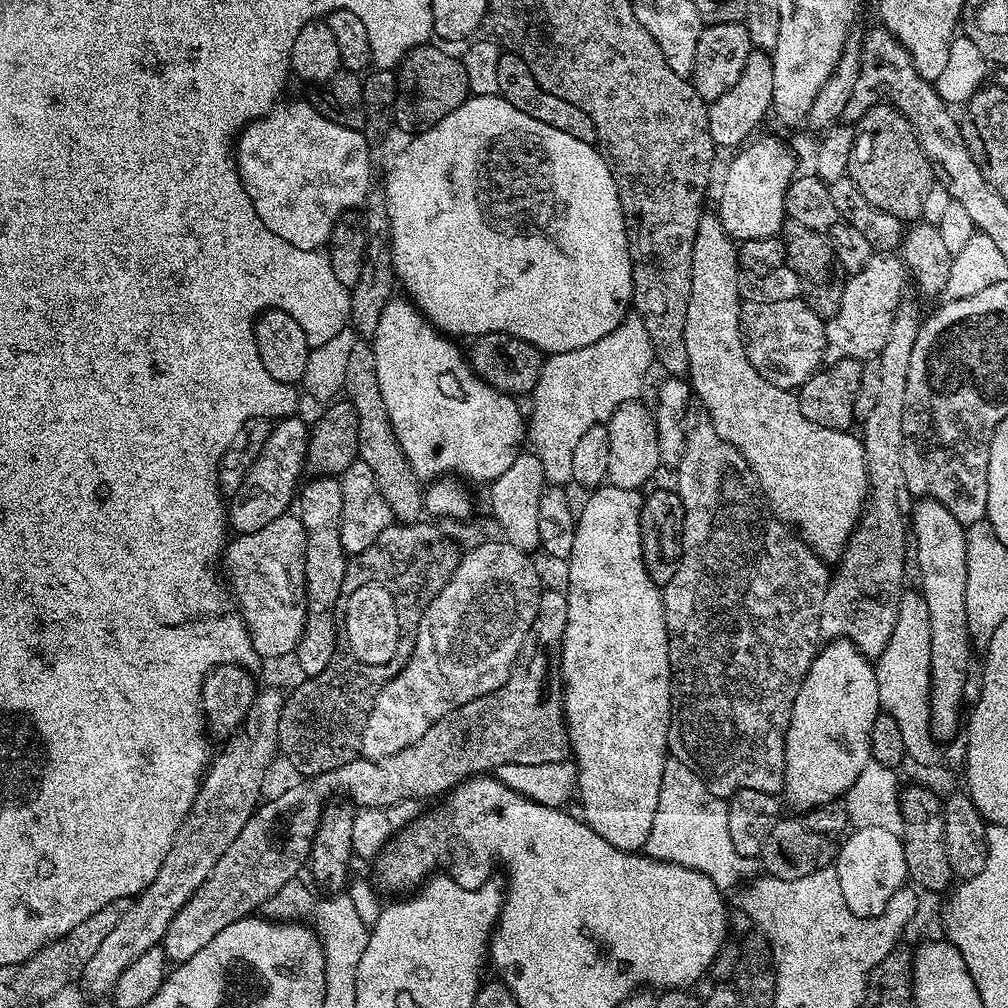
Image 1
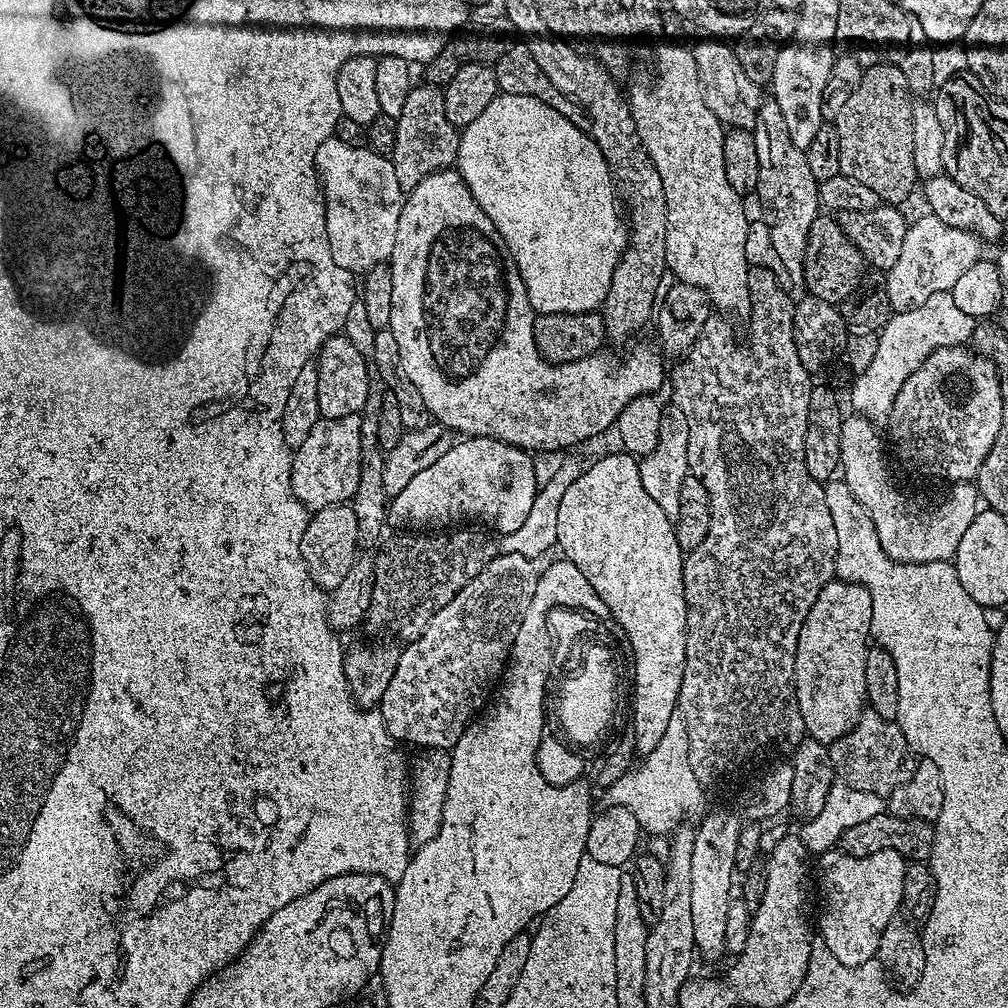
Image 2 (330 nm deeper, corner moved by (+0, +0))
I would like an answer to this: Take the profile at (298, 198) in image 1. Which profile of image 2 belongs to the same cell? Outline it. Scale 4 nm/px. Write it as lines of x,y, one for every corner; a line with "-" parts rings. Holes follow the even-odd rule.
334,134
326,142
322,142
316,151
316,172
320,175
320,186
324,190
324,209
326,210
326,240
330,242
330,254
334,262
338,262
341,272
349,274
365,274
372,267
391,261
392,251
394,250
394,238
398,238
398,218
402,214
402,206
406,195
405,189
398,186
398,177
394,174
394,166
391,159
382,153
373,152
370,147
362,146
355,148
352,144
347,144
344,140
339,140
339,135

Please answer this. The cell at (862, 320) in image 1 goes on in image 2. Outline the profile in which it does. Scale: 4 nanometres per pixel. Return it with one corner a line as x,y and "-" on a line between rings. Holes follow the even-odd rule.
923,215
909,223
898,262
894,262
884,278
893,312
914,310
914,306
922,306
930,294
951,292
958,278
985,255
985,245
973,232
946,226
946,222
934,215

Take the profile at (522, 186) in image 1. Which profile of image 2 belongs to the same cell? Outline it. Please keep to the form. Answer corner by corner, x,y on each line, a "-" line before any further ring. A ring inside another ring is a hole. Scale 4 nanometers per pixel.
500,92
490,102
490,106
486,106
486,110
482,110
482,114
478,114
478,118
474,118
474,122
470,122
460,132
454,168
466,182
470,194
474,194
474,202
478,202
486,218
494,222
498,234
502,234
504,245
522,274
522,282
526,284
533,312
578,314
579,312
595,312
603,305
606,294
610,290
610,278
614,278
614,270
618,266
624,247
628,245
628,226
622,219
622,212
618,207
618,193
616,185
612,183
612,172
608,169
606,158
602,158
602,150
598,150
591,134
585,129
574,126
570,118
562,118
562,114
554,110
554,106
546,106
546,102
538,102
538,98
526,98
526,94

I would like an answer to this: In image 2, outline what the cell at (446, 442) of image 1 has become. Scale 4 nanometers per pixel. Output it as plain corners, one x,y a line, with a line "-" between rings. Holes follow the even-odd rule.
451,167
439,169
430,173
418,186
414,186
405,195
402,214
398,218
398,238
394,238
394,250
390,265
393,272
393,289
391,291
390,322
388,327
392,329
394,339
398,342
398,354
400,365
410,378
410,382
422,394
426,401
426,410
430,410
433,421
445,424
451,428
453,433
461,437
485,436
494,438
498,442
506,442
510,446
518,446
529,454
538,452
559,452
561,450
572,450
575,444
588,440
591,436
600,436
604,431
615,425
618,414
626,410
630,402
639,396
651,396
659,393
659,388
666,384
666,368
664,372
665,357
655,347
632,348
625,356
615,356
609,350
595,352
590,358
582,358
578,362
566,362
565,364
552,364
540,353
534,342
534,322
537,313
532,311
530,298
526,290
526,284
522,282
522,274
518,266
512,261
508,248
504,245
502,234
486,218
486,214
474,202
474,194
466,186
466,182
460,173

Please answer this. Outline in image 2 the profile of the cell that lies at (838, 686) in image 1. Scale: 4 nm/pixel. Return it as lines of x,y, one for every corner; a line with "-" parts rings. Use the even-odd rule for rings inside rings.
834,578
822,586
822,594
814,598
806,622
802,622
802,634
798,634
798,650
794,658
794,682
798,694
798,710
802,710
804,731
811,739
823,744
833,744
858,722
866,710
866,654
872,635
872,603
870,590
854,580

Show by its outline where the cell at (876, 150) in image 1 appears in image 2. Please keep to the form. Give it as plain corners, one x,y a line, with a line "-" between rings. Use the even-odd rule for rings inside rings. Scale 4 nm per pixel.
873,64
876,64
873,68
859,73
852,85
852,93
846,102
842,102
842,110
834,114
840,147
840,171
858,178
878,194
880,201
900,206
918,188
911,133
914,89
897,64

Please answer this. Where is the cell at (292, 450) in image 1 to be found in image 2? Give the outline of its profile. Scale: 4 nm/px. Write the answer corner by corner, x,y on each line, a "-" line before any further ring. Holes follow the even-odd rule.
347,416
346,418
321,418
310,430
303,443
295,448
292,454
292,473
290,486
294,498
302,502
305,508
315,510
346,504
351,501
353,494
358,490
358,478
362,474
362,419
360,416

